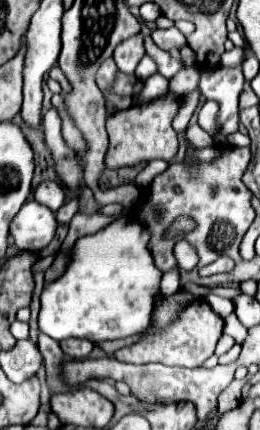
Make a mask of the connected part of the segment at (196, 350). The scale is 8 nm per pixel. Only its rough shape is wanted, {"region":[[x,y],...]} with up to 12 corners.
{"region":[[194,298],[164,330],[114,358],[130,364],[202,366],[224,320]]}

